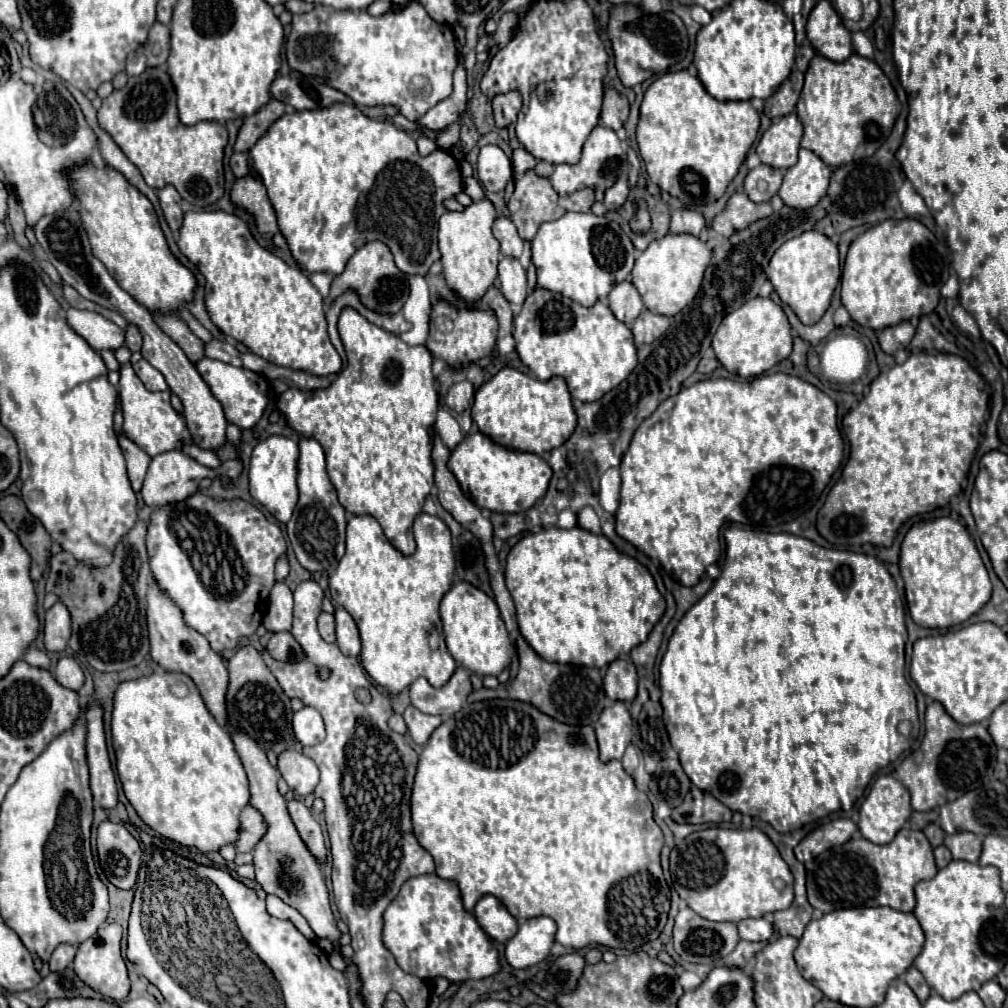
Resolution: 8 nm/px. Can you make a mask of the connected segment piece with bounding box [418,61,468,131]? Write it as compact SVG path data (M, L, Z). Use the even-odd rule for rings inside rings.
M458 63L458 69L454 73L456 83L454 83L454 93L446 99L442 99L438 105L434 105L422 119L418 119L418 123L422 123L426 129L430 131L440 131L444 127L448 127L450 123L458 121L460 115L466 111L466 71L464 71L464 63Z

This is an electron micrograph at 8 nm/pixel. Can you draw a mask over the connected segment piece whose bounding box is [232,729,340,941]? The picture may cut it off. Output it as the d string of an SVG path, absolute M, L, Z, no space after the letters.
M232 729L232 739L236 745L236 753L240 755L242 765L248 773L250 805L264 817L264 821L268 825L266 835L262 835L262 839L254 847L256 881L262 885L262 889L268 895L276 895L286 905L294 907L308 921L308 925L312 927L312 931L318 937L328 937L328 939L336 941L340 937L340 931L336 929L336 921L334 921L334 915L330 909L328 889L326 889L326 881L322 875L322 867L314 859L314 855L310 855L306 843L302 843L302 837L298 835L292 819L288 815L286 801L278 793L276 783L278 783L280 773L276 771L274 765L270 765L266 751L262 751L262 747L258 747L258 743L254 743L254 739L250 739L250 735L242 735L242 731Z

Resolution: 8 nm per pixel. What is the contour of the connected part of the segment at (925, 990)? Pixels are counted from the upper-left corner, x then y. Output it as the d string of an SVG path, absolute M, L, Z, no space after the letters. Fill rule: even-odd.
M910 967L904 977L906 977L906 983L910 985L910 989L912 989L912 991L916 993L916 997L920 999L920 1003L924 1003L924 1001L928 999L928 995L930 995L930 987L928 987L928 983L924 981L922 973L920 973L916 967Z

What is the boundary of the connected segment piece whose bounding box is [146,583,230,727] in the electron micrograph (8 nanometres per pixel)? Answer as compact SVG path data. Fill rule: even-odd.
M150 583L150 591L146 597L146 613L148 613L148 631L150 631L150 655L152 659L164 667L166 671L180 671L196 683L198 691L204 697L204 703L208 711L214 715L214 719L228 727L228 715L226 715L226 687L228 687L228 671L224 661L218 653L214 653L206 641L204 635L190 629L182 621L182 611L154 585Z

